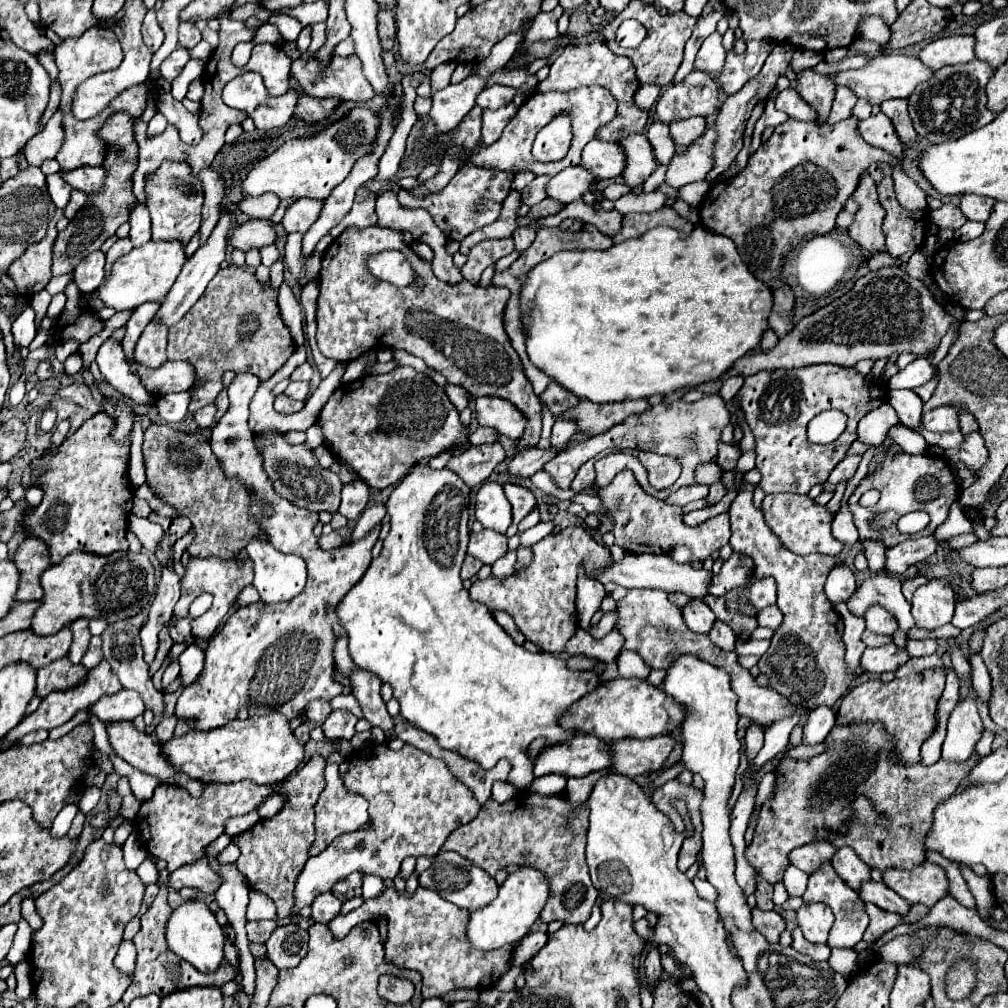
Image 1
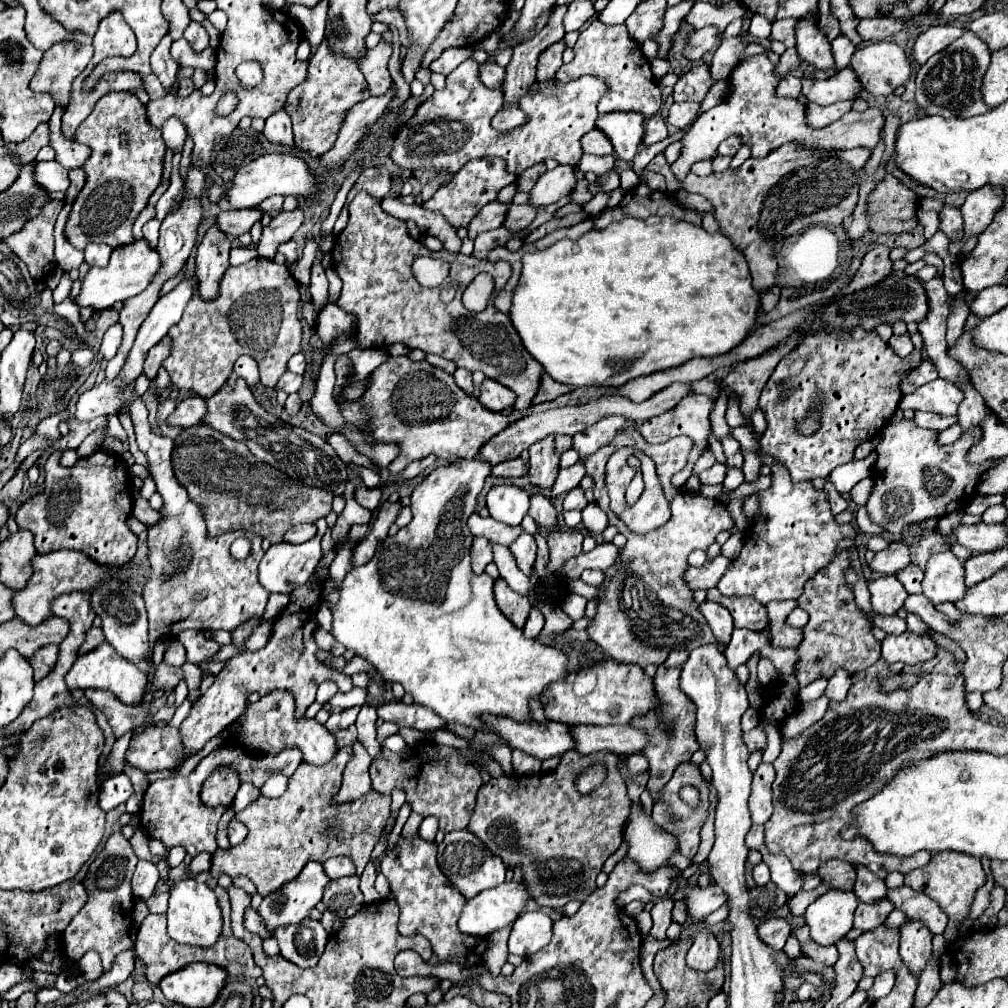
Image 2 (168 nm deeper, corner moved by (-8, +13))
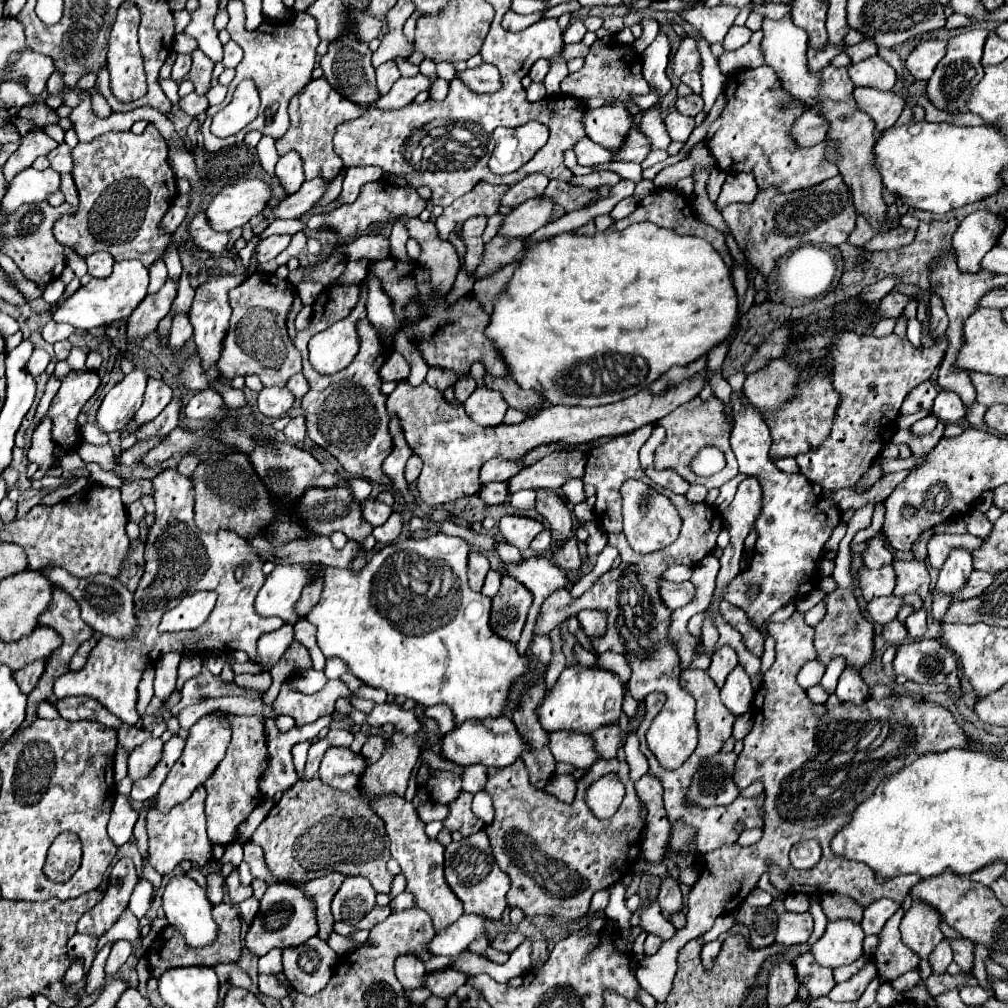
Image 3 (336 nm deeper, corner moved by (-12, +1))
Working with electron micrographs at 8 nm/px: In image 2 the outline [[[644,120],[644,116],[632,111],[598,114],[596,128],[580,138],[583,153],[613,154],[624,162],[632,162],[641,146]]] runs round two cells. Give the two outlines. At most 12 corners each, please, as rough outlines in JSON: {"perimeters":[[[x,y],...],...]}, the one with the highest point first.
{"perimeters":[[[632,111],[598,114],[596,128],[617,158],[639,152],[645,117]],[[594,128],[580,138],[583,153],[615,154],[612,142]]]}

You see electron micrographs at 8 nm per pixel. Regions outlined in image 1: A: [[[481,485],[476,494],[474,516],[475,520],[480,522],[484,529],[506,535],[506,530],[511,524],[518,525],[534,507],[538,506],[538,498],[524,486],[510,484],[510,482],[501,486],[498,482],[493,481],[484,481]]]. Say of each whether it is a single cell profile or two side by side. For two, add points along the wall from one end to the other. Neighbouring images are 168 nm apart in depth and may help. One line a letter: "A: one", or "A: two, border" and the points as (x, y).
A: two, border (502, 486), (505, 498), (510, 504), (513, 522)

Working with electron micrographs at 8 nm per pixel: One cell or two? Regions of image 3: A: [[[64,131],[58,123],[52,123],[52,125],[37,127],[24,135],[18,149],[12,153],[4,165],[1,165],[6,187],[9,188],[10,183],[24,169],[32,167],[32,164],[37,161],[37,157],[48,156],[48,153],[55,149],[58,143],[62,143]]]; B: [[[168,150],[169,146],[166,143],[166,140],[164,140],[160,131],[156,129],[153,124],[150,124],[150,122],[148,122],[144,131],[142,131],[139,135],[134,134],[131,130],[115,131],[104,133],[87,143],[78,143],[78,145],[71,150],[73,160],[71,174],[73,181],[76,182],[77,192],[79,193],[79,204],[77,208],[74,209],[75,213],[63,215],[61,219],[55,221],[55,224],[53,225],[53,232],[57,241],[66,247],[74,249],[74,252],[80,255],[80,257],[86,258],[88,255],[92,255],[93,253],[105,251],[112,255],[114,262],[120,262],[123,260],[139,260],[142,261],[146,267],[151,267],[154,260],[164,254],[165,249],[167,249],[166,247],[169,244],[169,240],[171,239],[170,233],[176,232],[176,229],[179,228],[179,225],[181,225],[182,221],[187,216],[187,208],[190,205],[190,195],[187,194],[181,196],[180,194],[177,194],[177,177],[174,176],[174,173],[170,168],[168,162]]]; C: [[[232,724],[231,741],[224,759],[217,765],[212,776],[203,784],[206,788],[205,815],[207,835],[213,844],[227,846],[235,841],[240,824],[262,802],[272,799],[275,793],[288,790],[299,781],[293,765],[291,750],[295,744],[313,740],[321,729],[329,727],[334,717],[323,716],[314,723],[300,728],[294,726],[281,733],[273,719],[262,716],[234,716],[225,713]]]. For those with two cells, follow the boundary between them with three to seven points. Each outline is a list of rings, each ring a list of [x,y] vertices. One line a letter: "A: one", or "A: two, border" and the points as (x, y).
A: two, border (37, 128), (40, 128), (48, 137), (58, 142)
B: two, border (177, 194), (161, 217), (158, 226), (169, 233)
C: two, border (265, 718), (263, 735), (267, 758), (258, 780), (258, 789), (263, 799)

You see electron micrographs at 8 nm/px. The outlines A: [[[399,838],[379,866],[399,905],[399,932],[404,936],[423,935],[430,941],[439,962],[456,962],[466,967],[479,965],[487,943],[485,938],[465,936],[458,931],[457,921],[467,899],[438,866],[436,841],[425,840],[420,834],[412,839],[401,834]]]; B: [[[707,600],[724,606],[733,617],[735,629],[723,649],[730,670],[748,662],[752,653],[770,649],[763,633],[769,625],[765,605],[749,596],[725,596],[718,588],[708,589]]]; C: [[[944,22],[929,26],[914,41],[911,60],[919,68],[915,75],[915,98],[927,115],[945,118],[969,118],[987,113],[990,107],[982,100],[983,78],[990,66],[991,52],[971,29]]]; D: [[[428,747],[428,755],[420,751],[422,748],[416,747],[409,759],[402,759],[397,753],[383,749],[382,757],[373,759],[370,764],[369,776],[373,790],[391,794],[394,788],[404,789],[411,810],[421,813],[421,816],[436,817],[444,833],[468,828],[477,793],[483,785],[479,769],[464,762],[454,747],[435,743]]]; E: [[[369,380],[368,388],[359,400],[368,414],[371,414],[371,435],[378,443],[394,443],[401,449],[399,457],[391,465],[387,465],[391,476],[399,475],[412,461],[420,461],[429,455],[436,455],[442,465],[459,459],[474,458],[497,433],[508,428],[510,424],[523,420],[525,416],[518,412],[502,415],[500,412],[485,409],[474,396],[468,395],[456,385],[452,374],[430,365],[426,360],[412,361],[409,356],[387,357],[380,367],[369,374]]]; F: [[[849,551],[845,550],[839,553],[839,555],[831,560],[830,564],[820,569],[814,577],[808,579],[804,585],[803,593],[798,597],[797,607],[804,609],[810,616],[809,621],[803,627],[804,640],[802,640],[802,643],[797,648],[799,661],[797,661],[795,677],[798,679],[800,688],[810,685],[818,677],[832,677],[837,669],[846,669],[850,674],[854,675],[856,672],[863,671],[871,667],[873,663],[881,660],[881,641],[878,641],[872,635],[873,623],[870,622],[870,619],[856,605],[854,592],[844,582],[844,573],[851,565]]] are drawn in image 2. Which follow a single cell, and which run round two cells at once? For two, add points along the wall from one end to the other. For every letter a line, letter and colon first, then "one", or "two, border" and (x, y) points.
A: one
B: two, border (735, 628), (746, 628), (750, 631), (762, 632)
C: two, border (964, 26), (959, 36), (938, 52), (932, 54), (918, 67)
D: one
E: one
F: one

